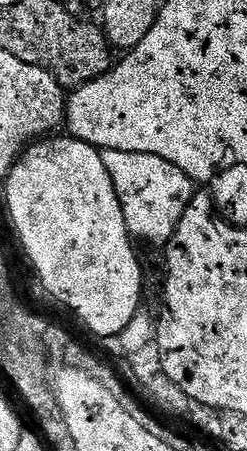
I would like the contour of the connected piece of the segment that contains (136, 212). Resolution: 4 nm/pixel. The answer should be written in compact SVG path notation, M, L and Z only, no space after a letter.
M101 151L101 160L103 165L107 165L107 173L115 185L130 236L137 241L142 239L145 243L168 244L179 225L179 217L183 217L183 209L187 209L195 193L193 180L175 165L163 161L163 157L154 155Z

